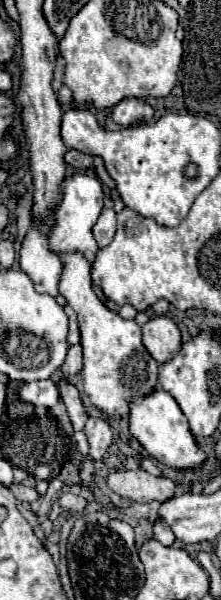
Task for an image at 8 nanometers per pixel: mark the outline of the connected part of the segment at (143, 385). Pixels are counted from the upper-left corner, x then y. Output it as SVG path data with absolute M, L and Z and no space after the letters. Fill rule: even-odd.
M60 253L62 275L60 275L60 295L66 297L68 305L78 315L78 327L82 335L82 353L84 353L84 369L80 377L84 381L84 393L90 403L96 405L108 417L128 417L128 397L136 397L140 393L152 391L158 379L158 363L146 353L140 339L140 325L136 321L122 319L114 311L110 311L92 291L90 279L90 263L82 253Z

